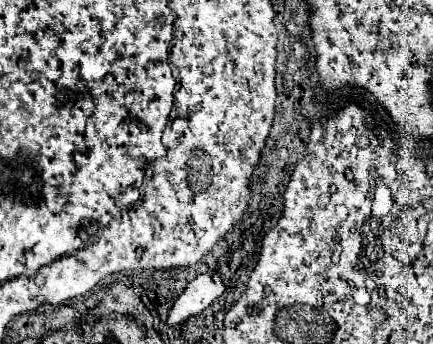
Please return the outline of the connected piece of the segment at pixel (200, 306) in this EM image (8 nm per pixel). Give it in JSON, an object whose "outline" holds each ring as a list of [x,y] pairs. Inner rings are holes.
{"outline":[[[219,272],[199,274],[195,280],[191,280],[187,284],[187,288],[173,302],[167,324],[181,324],[191,316],[201,314],[223,292],[225,292],[225,284],[223,284]],[[211,290],[217,290],[217,294],[213,294]]]}

